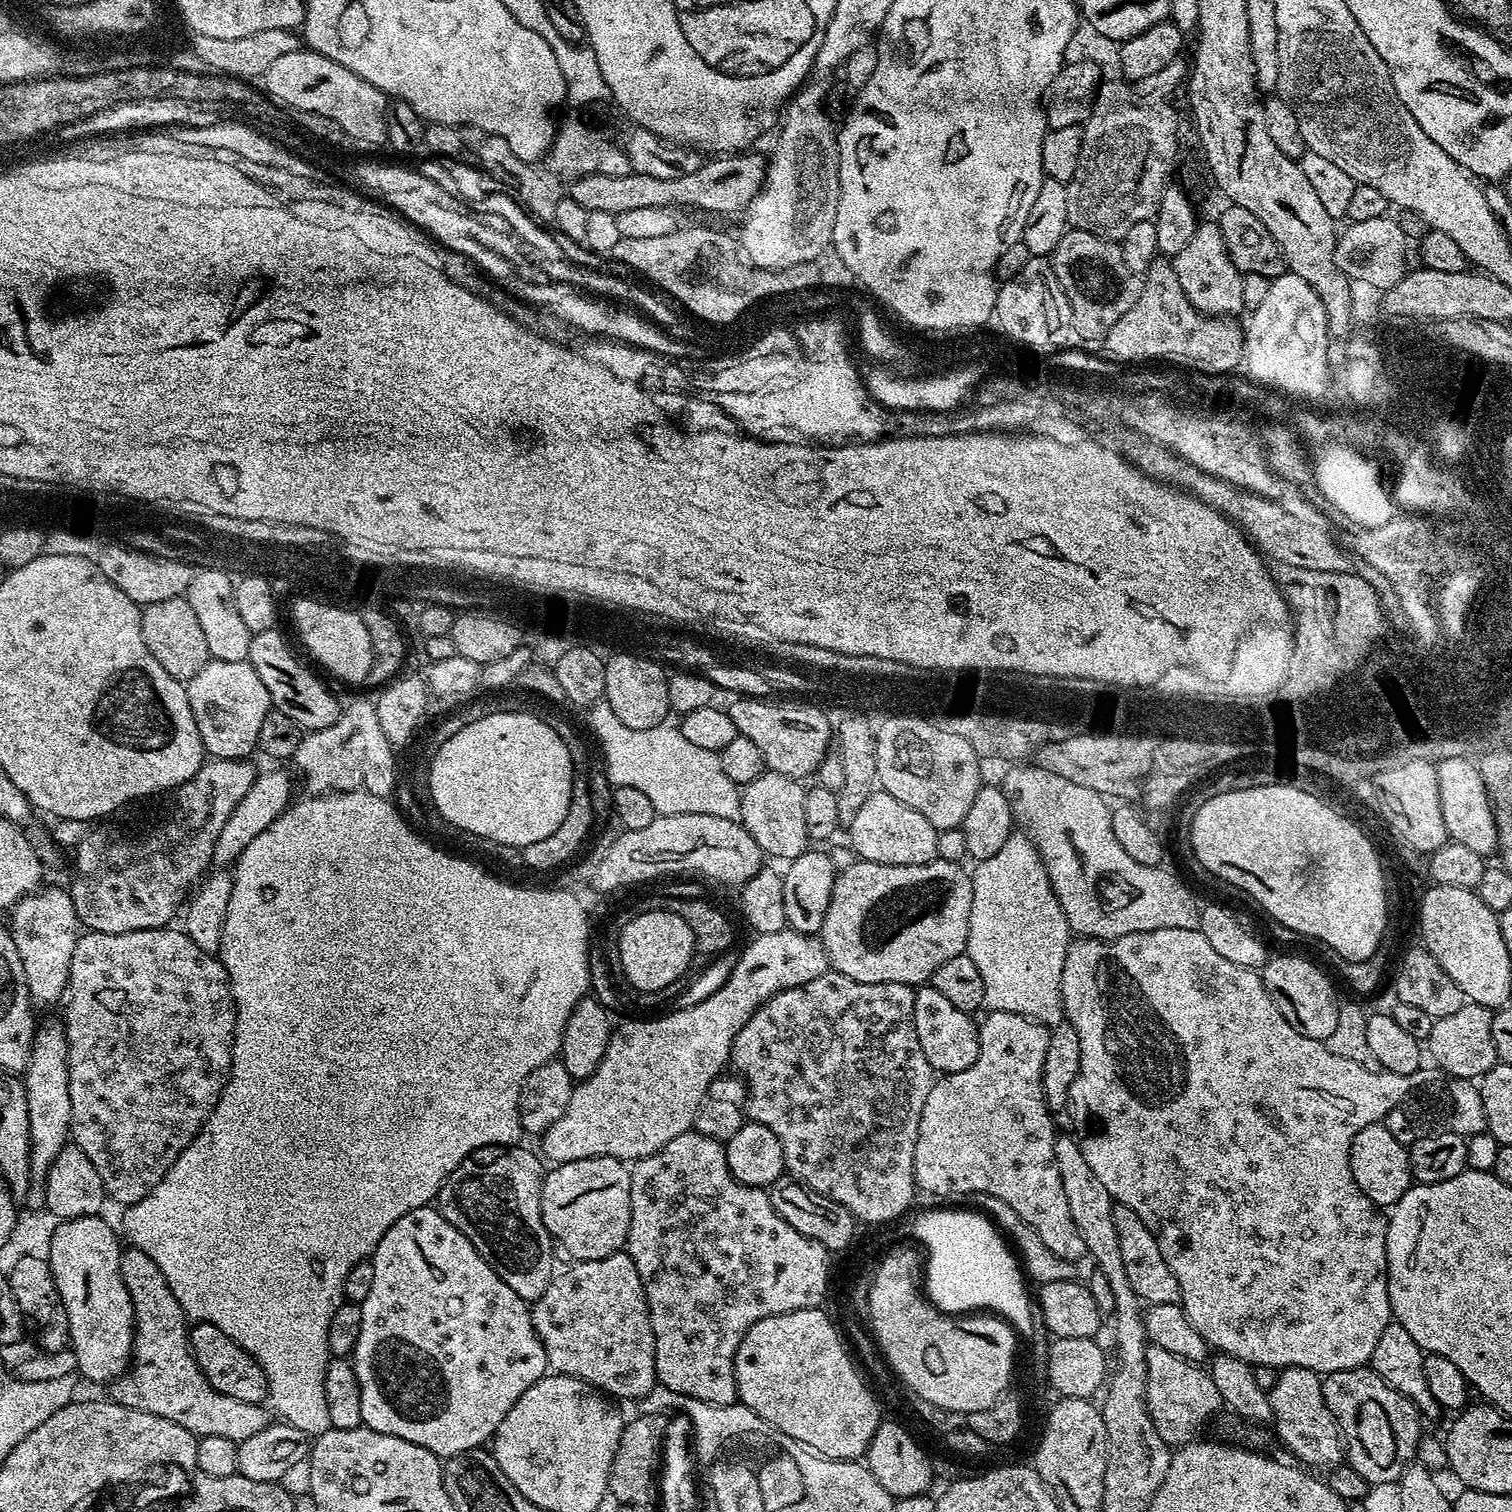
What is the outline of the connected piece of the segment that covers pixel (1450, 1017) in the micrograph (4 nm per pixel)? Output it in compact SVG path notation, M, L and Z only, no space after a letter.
M1465 1002L1462 1010L1446 1014L1446 1018L1435 1021L1426 1041L1426 1052L1432 1055L1431 1063L1437 1069L1449 1072L1449 1077L1457 1080L1475 1081L1485 1076L1498 1063L1492 1037L1493 1009L1483 1008L1481 1004Z

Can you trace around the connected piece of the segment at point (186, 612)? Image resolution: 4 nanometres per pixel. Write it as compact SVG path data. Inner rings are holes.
M184 596L166 598L166 602L154 602L143 605L140 613L140 629L142 642L146 642L146 650L154 658L158 658L158 666L166 670L176 680L187 682L206 666L210 659L206 646L206 634L202 634L202 626Z

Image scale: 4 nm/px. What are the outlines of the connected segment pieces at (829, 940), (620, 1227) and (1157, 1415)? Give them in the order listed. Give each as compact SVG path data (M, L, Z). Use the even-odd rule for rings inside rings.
M939 858L931 860L928 864L915 864L914 866L898 866L897 864L879 864L869 860L857 859L848 869L841 871L834 882L834 890L830 898L830 906L826 910L826 918L822 922L818 933L824 942L824 949L828 955L831 971L840 972L846 978L854 978L854 982L867 984L911 984L924 986L931 981L934 970L946 962L946 958L961 955L968 946L968 931L970 930L970 906L972 905L972 877L960 869L959 863Z
M609 1156L582 1158L555 1165L544 1177L540 1209L546 1230L559 1247L561 1244L573 1256L573 1261L597 1260L619 1252L627 1245L630 1230L629 1165L623 1160L615 1160Z
M1149 1347L1148 1377L1146 1378L1146 1394L1148 1413L1162 1434L1162 1442L1175 1450L1191 1444L1204 1428L1204 1423L1222 1408L1222 1401L1217 1386L1207 1367L1184 1360L1178 1354L1170 1354L1170 1350Z

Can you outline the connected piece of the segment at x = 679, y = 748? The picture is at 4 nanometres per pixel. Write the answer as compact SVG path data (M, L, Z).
M668 727L629 730L628 736L636 736L636 789L649 796L662 816L710 814L739 821L741 789L726 778L719 755L686 742L679 730Z

